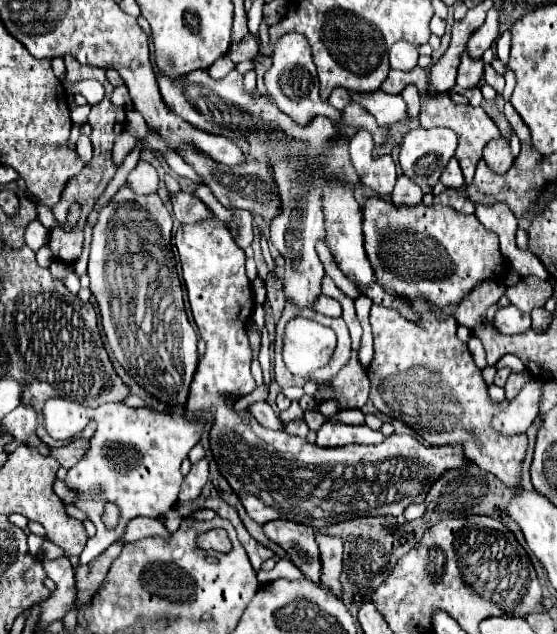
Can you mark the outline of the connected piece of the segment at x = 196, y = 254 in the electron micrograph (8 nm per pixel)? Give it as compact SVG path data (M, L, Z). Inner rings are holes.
M200 221L194 225L182 225L176 231L176 249L182 263L182 277L188 291L188 301L200 337L206 341L206 353L202 355L194 381L188 395L188 411L192 413L212 413L214 423L210 429L210 451L216 459L220 473L226 477L234 493L240 497L246 513L256 523L264 525L272 519L290 519L302 525L312 525L314 529L356 519L356 517L376 517L394 515L398 517L412 503L422 503L430 485L452 467L462 467L466 463L460 447L424 447L412 435L392 433L378 445L344 445L336 449L320 449L308 443L304 437L286 435L286 431L264 429L248 411L234 411L234 401L256 389L256 381L250 373L250 345L246 337L246 325L252 317L252 287L246 277L244 251L230 237L228 227L214 221Z

